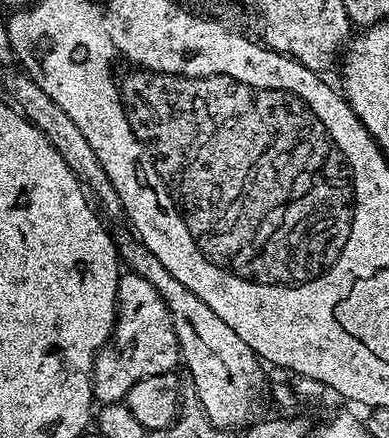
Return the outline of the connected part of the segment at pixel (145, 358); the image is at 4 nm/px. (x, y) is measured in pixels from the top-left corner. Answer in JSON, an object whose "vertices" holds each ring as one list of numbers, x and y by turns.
{"vertices":[[125,271,116,287,116,324,112,327,112,335,107,344,96,353,96,361,92,363,92,390,95,399,100,402,123,401,129,386,140,377,149,375,157,366,163,365,160,363,163,362,164,355,176,347,176,331,172,329,168,307,158,290,154,290,154,286,150,286,150,282,146,282,146,278,137,272]]}

